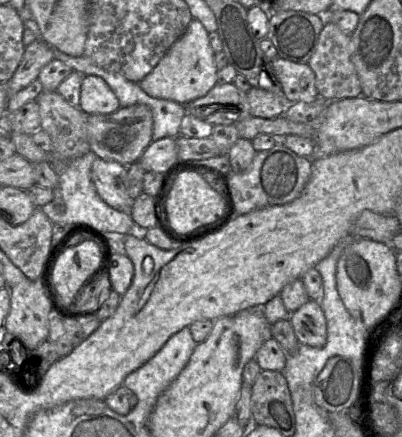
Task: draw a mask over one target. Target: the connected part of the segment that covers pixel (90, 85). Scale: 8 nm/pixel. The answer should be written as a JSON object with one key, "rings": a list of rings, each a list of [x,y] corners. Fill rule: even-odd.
{"rings":[[[83,76],[79,108],[86,114],[110,114],[120,108],[120,102],[109,85],[99,76]]]}

